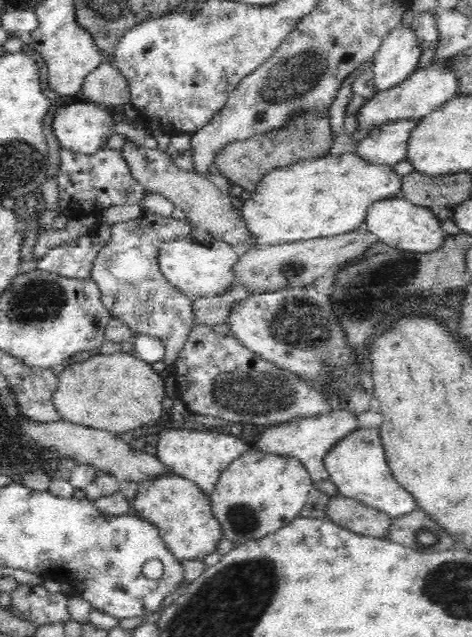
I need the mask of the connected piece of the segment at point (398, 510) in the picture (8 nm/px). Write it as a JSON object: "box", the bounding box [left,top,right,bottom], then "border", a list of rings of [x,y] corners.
{"box":[326,427,419,517],"border":[[[363,427],[352,432],[326,456],[326,468],[330,471],[329,478],[338,485],[343,496],[353,498],[373,508],[387,512],[390,516],[399,517],[419,509],[416,497],[404,488],[392,472],[379,428]]]}

